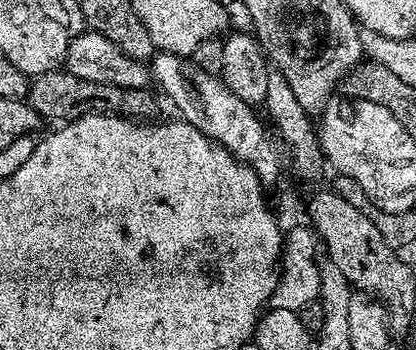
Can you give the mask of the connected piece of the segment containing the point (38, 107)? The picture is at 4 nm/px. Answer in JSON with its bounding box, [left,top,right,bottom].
[27,68,158,121]

